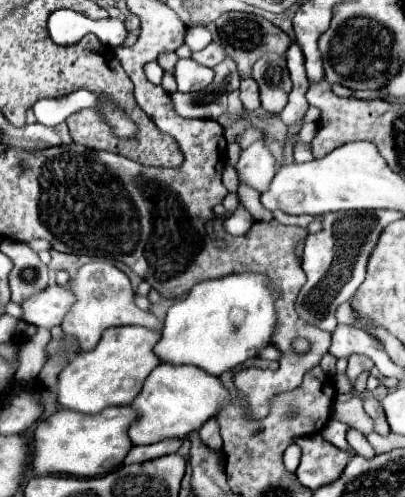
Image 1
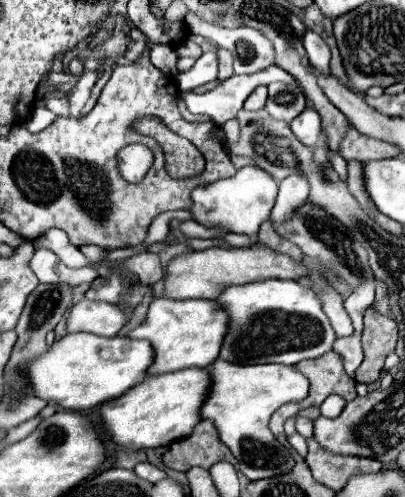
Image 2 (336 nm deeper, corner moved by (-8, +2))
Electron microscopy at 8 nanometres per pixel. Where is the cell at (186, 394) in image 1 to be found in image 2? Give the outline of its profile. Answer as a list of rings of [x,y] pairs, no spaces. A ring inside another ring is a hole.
[[[212,361],[208,365],[210,371],[210,389],[208,395],[200,407],[200,419],[210,419],[220,435],[220,441],[232,451],[232,455],[238,459],[240,471],[256,481],[256,479],[266,479],[274,475],[288,473],[294,467],[294,459],[288,453],[288,449],[276,441],[272,431],[268,429],[272,413],[290,401],[300,401],[308,395],[308,379],[296,371],[296,367],[286,367],[286,365],[232,365],[228,361]]]

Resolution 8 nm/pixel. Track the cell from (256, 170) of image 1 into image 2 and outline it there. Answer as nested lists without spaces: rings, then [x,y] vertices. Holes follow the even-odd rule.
[[[248,165],[238,169],[234,177],[220,179],[212,185],[206,187],[196,187],[192,191],[192,213],[194,219],[202,225],[222,225],[232,233],[246,233],[256,237],[260,225],[270,217],[270,211],[274,207],[278,195],[278,185],[276,181],[264,173],[264,169],[256,165]]]

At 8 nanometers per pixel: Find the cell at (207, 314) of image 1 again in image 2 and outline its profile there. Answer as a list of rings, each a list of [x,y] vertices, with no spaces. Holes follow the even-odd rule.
[[[266,279],[246,285],[228,285],[220,291],[216,303],[228,315],[228,331],[218,357],[230,363],[296,365],[304,359],[316,359],[328,353],[336,339],[320,301],[316,301],[308,289],[296,285],[296,281]]]

